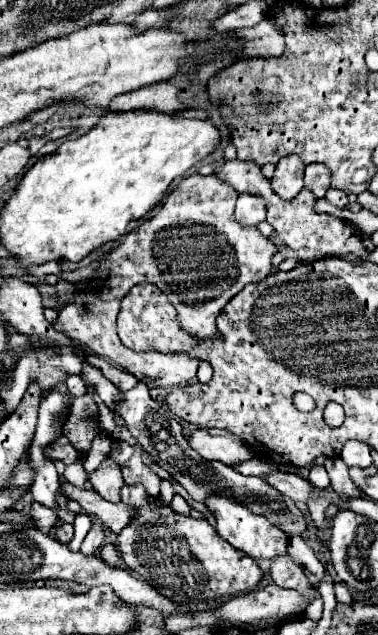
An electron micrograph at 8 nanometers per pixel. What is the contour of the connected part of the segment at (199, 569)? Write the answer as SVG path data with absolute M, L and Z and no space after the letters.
M125 484L121 488L121 500L131 504L137 512L129 526L125 526L117 536L117 548L121 550L123 562L157 592L179 606L201 610L207 602L259 588L263 570L257 562L251 556L245 556L245 552L237 552L237 548L233 548L227 540L221 540L207 520L179 516L159 502L147 504L145 498L147 492L143 486Z

